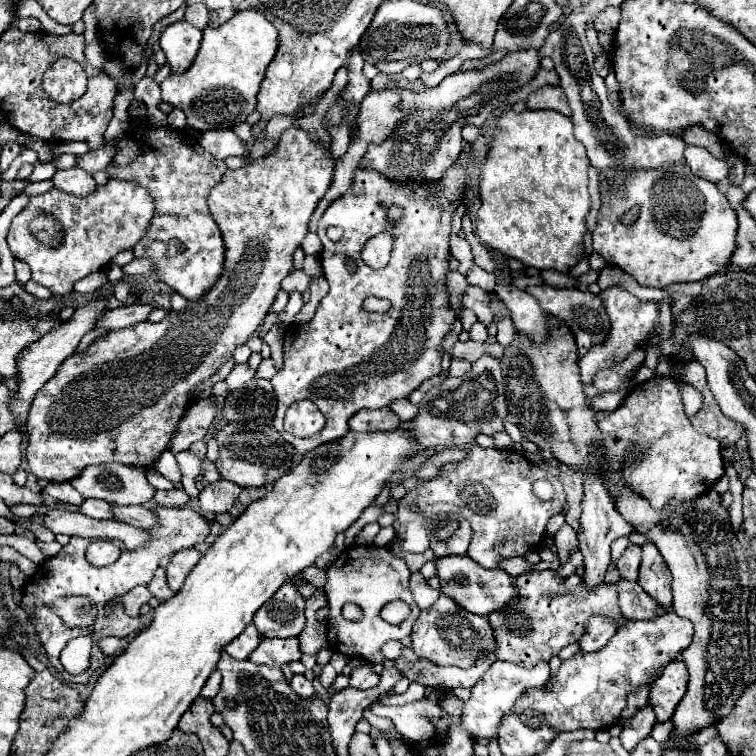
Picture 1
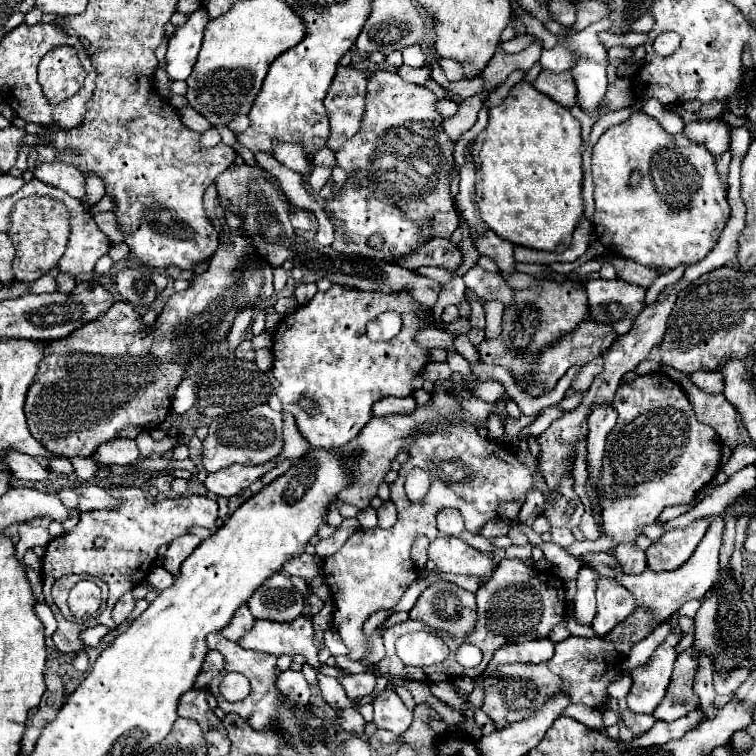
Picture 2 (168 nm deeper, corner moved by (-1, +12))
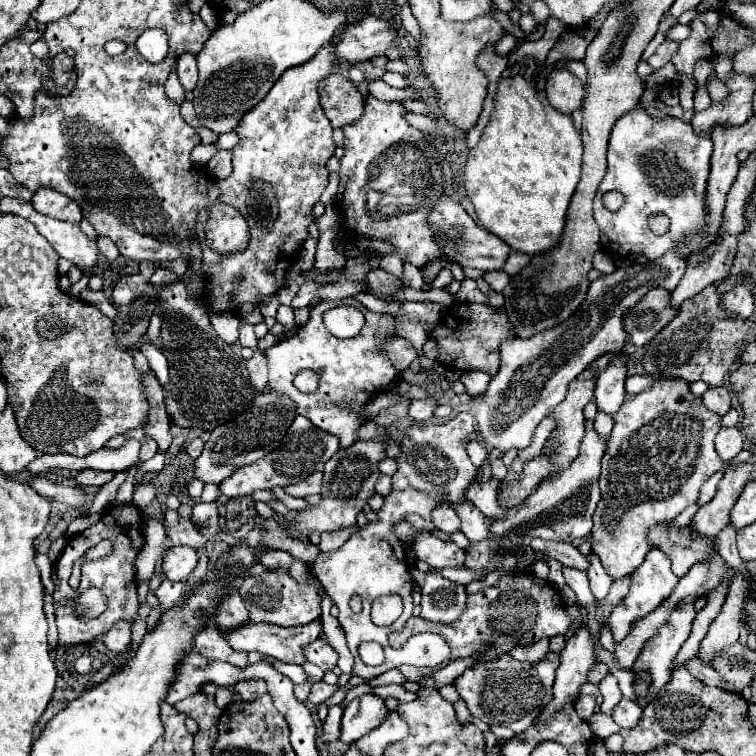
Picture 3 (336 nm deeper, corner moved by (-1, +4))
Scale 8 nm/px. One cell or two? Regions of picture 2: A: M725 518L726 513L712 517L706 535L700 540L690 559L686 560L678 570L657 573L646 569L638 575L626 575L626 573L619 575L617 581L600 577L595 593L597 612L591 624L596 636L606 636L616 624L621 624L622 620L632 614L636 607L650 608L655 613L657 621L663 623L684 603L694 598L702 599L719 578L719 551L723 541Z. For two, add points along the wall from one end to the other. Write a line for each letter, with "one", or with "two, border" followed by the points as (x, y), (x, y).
A: two, border (617, 580), (628, 590), (637, 606)

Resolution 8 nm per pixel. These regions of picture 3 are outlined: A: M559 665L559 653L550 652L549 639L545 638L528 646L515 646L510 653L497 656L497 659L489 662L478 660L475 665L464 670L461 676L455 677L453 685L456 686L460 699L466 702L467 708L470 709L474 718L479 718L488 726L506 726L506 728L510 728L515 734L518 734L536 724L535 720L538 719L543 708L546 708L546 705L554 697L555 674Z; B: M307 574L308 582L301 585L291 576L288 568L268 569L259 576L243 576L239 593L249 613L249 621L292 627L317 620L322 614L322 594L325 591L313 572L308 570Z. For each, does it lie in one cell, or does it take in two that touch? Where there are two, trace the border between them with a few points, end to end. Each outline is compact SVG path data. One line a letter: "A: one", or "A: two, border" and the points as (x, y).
A: two, border (550, 652), (537, 662), (523, 662), (514, 658), (510, 653)
B: one

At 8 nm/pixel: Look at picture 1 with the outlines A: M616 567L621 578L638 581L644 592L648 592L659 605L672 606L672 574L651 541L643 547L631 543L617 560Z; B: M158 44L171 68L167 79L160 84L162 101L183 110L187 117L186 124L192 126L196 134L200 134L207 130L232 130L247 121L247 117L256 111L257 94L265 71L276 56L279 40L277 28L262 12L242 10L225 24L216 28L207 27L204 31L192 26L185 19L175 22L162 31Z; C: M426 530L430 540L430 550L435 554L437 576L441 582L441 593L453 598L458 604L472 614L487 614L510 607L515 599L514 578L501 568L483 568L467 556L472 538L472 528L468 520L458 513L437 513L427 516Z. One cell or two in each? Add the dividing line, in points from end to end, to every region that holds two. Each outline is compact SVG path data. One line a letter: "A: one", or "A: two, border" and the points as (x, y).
A: two, border (642, 547), (637, 573), (638, 580)
B: two, border (203, 31), (196, 56), (190, 66), (179, 74), (171, 73)
C: two, border (466, 555), (449, 554), (436, 557)

